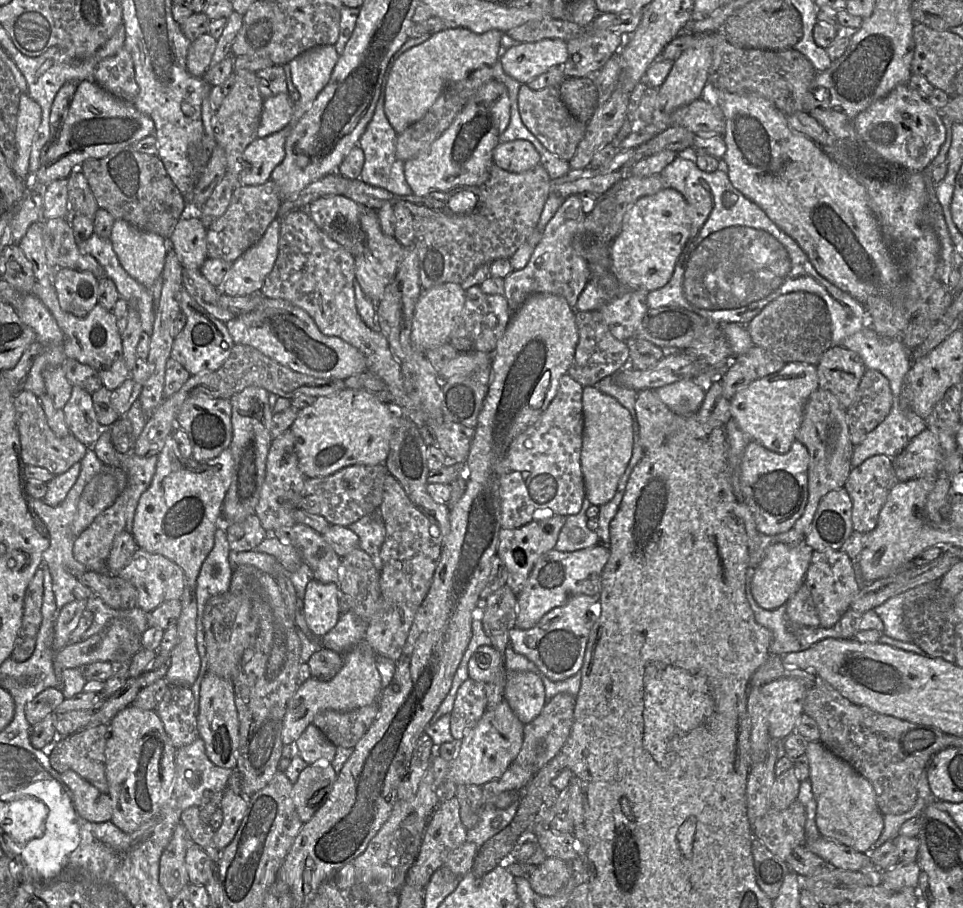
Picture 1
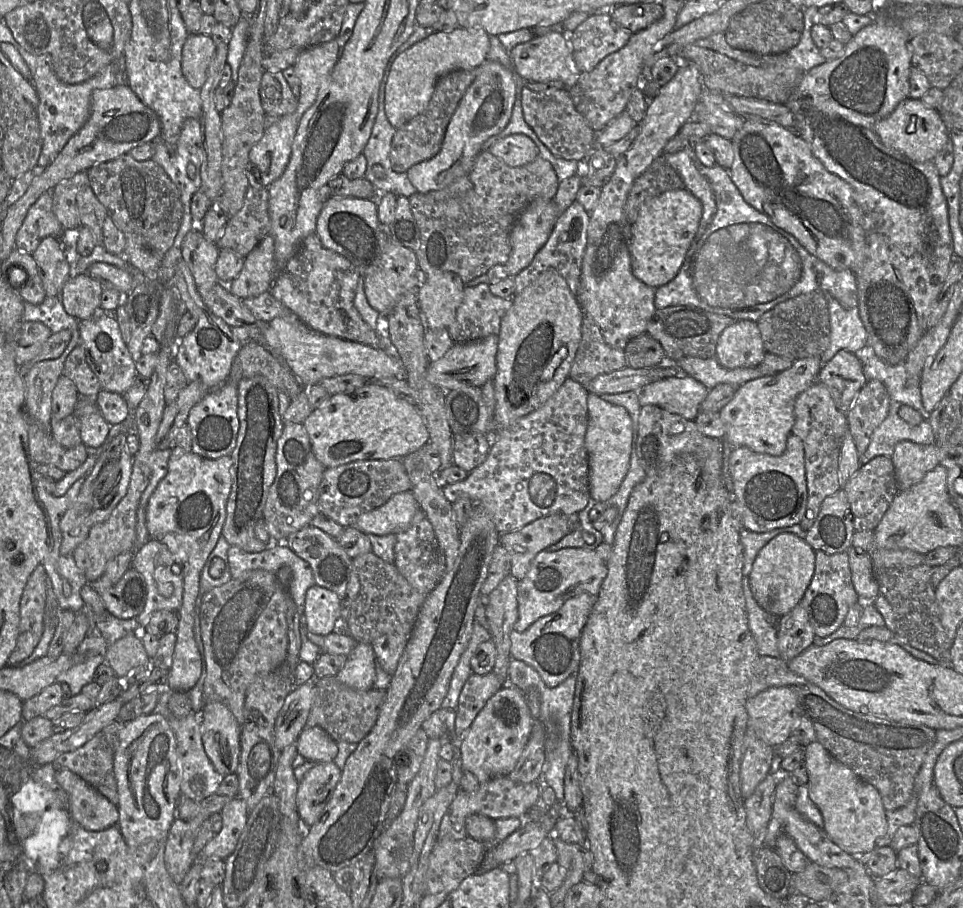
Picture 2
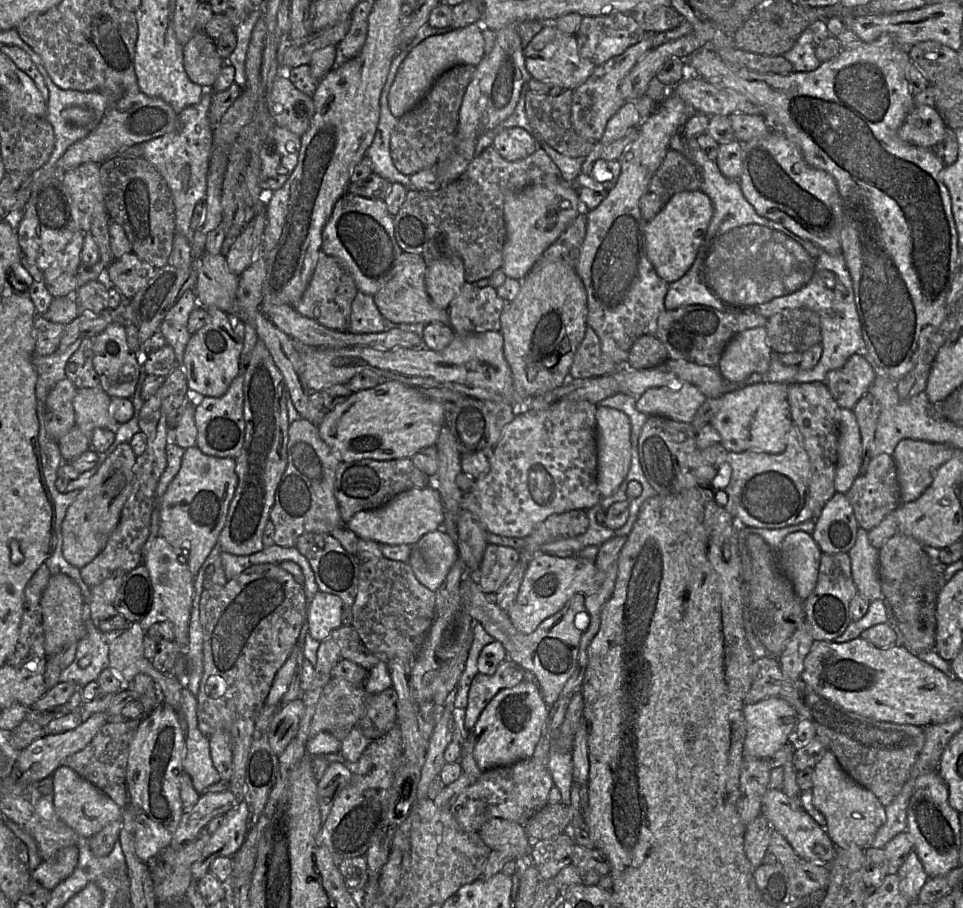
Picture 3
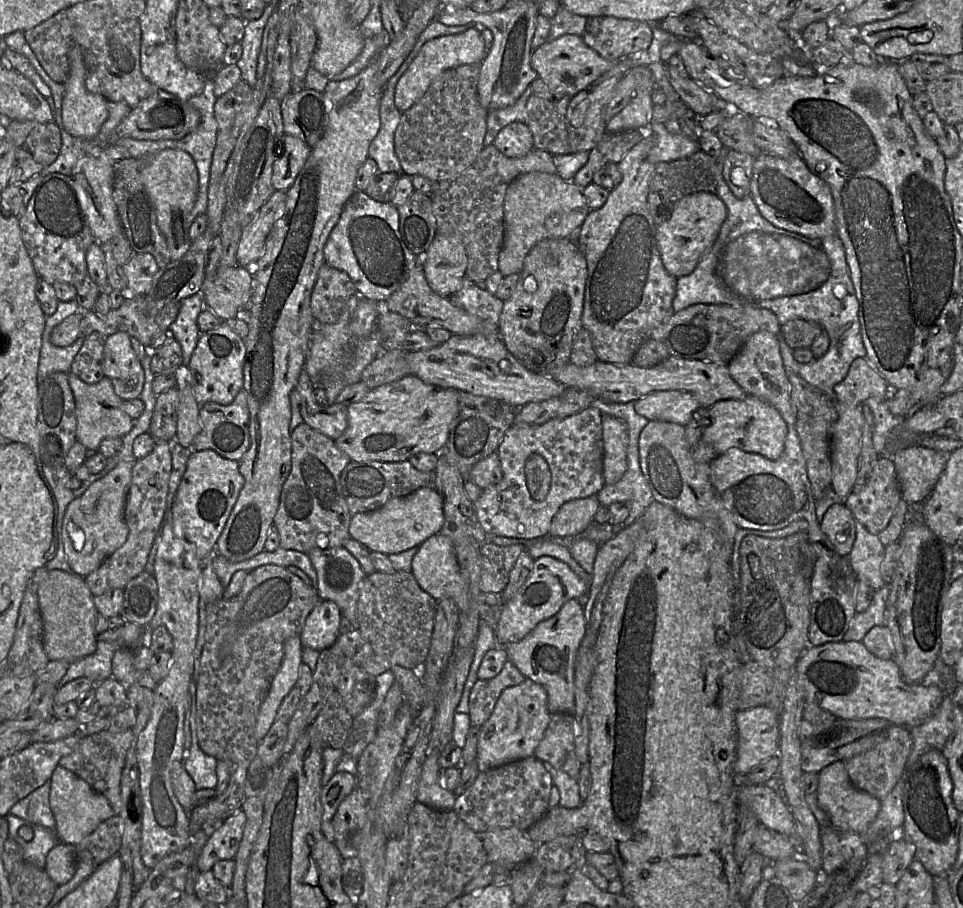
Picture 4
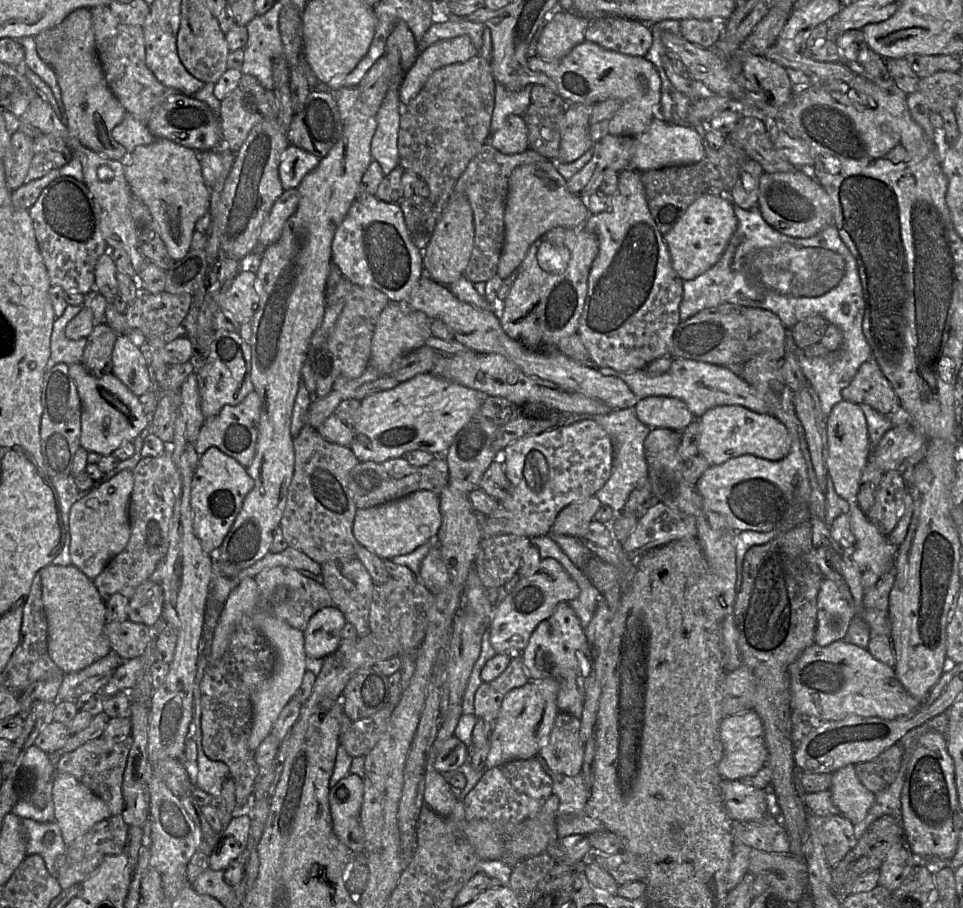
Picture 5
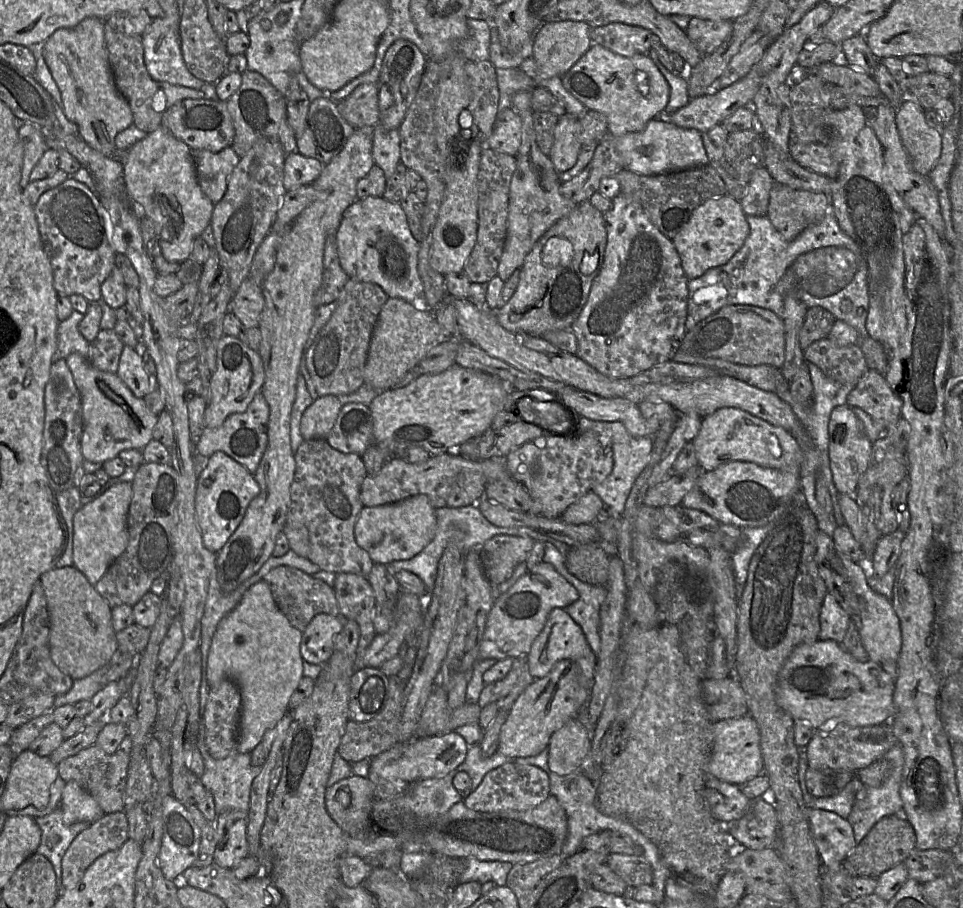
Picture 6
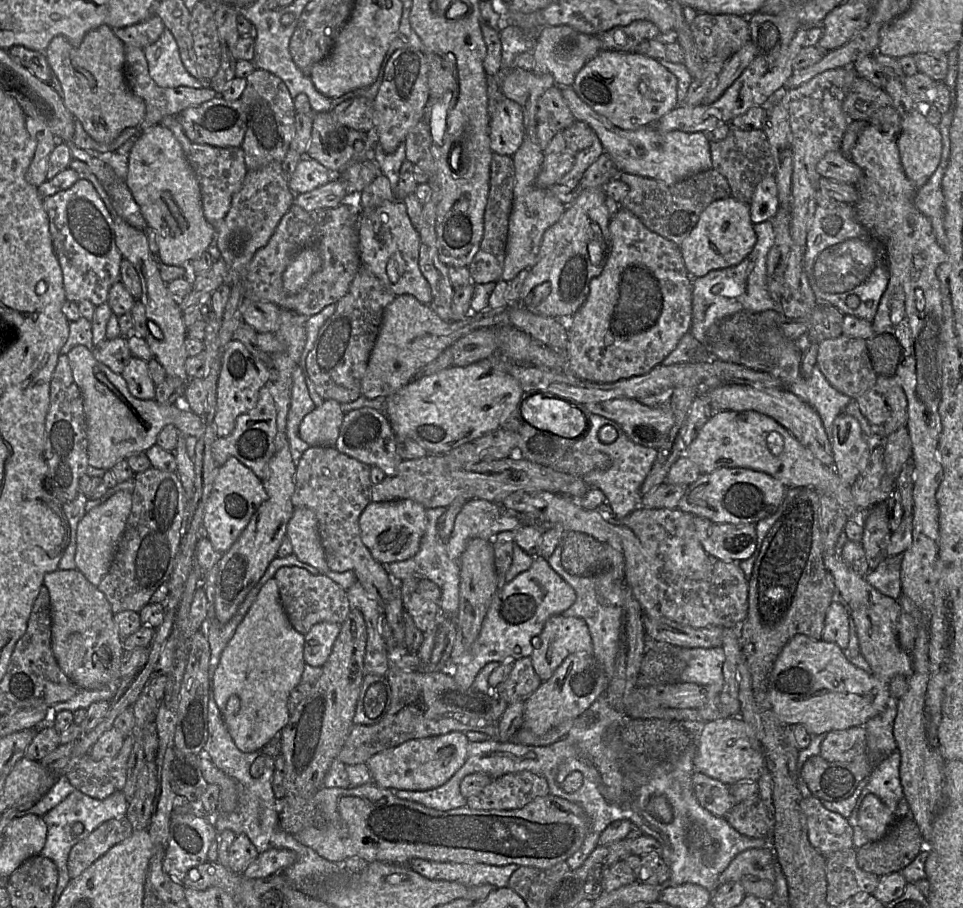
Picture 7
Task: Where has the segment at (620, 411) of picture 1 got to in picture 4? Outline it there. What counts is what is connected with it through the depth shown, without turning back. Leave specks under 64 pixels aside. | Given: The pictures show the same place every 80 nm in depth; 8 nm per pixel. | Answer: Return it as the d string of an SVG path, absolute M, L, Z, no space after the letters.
M602 415L604 483L618 482L627 470L628 432L624 421Z

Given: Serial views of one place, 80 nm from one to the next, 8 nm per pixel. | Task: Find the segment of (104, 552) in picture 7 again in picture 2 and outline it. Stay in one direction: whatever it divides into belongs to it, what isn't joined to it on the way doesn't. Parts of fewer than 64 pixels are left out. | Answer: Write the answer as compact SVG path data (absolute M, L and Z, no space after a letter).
M127 434L116 435L100 455L81 490L60 521L62 555L73 555L74 550L88 536L90 529L105 521L126 495L133 470L133 458L127 449Z

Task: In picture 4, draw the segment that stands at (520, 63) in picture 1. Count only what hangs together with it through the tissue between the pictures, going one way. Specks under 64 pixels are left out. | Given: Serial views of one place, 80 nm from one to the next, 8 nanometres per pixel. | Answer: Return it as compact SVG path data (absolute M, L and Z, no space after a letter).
M563 35L548 39L531 54L531 66L552 89L573 97L582 90L595 84L615 64L586 45L581 36Z

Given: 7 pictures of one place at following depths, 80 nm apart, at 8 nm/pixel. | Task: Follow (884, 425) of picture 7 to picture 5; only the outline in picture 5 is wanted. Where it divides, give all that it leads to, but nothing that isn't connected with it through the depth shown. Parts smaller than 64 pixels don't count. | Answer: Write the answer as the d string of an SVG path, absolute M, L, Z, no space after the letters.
M873 359L859 367L851 383L841 394L843 401L868 404L884 415L889 415L901 405L892 385Z

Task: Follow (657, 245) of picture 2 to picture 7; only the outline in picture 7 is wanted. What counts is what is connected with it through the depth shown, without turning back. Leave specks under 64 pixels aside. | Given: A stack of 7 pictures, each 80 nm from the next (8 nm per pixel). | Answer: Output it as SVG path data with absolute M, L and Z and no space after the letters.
M729 196L712 202L701 213L696 226L679 245L679 248L687 272L691 278L699 278L712 270L738 265L752 251L756 240L749 203Z

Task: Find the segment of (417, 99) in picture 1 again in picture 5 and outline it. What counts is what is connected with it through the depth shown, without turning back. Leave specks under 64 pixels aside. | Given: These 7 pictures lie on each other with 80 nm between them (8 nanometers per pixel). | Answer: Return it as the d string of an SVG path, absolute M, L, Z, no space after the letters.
M468 36L438 41L420 52L399 87L399 101L406 106L423 88L430 75L447 65L465 62L479 55Z

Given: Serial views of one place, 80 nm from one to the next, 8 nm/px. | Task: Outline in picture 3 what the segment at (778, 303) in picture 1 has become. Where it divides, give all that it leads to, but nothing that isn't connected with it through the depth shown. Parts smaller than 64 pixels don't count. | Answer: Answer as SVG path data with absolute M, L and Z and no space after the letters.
M806 307L785 309L770 318L765 326L773 353L803 353L821 343L819 315Z

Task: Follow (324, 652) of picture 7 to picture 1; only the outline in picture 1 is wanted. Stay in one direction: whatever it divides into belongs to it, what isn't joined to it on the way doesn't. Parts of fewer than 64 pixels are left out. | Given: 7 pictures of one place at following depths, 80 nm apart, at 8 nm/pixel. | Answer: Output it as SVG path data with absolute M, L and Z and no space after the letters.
M313 578L307 584L303 614L314 636L321 638L336 625L340 616L339 592L339 585L335 583L322 583Z

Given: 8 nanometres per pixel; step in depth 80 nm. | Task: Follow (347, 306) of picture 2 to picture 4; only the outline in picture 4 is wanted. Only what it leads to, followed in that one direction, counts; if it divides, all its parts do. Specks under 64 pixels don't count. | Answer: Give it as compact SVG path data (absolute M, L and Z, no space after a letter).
M325 263L319 269L311 295L311 310L316 323L336 323L349 298L356 292L353 281L344 271Z

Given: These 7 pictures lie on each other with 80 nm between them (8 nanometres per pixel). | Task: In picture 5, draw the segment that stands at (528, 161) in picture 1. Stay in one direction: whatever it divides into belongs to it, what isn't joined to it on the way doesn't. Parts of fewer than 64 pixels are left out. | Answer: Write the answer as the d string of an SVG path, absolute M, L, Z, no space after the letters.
M524 115L507 116L502 127L493 133L487 142L503 154L519 154L529 149L529 130Z

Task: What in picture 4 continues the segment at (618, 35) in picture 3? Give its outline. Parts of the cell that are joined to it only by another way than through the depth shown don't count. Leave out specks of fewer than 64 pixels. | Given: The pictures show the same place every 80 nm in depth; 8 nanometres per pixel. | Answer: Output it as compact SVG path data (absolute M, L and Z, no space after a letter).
M587 17L581 37L587 46L611 61L647 50L653 39L651 24L616 17Z

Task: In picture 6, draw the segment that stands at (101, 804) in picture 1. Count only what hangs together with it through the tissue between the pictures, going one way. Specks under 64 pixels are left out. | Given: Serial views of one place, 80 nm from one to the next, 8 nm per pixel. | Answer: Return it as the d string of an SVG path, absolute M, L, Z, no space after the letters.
M74 781L66 782L59 808L66 825L77 822L92 823L105 815L98 802Z

